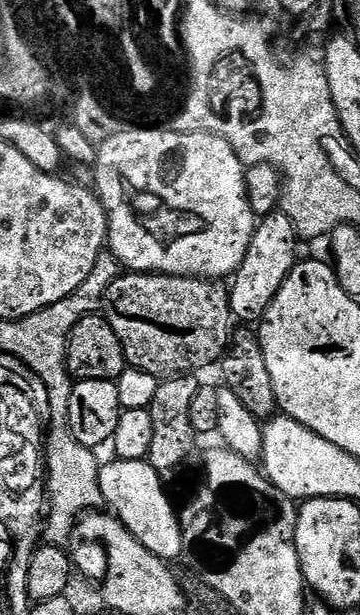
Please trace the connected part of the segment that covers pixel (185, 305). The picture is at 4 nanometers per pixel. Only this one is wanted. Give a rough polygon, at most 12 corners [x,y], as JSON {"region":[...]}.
{"region":[[120,273],[101,313],[160,380],[222,359],[228,287]]}

